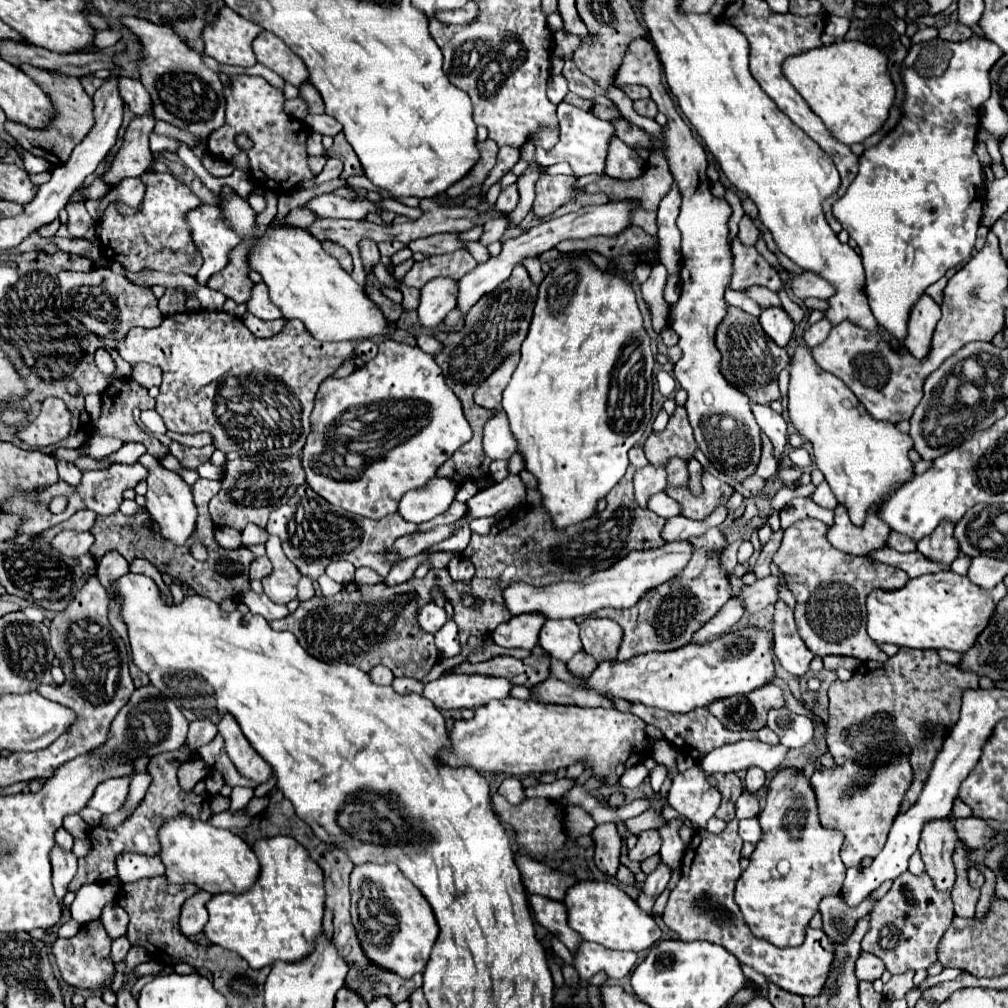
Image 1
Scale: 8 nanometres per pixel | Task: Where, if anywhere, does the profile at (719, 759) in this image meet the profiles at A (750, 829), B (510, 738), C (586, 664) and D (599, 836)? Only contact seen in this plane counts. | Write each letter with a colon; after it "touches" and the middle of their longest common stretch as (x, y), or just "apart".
A: apart
B: apart
C: apart
D: apart

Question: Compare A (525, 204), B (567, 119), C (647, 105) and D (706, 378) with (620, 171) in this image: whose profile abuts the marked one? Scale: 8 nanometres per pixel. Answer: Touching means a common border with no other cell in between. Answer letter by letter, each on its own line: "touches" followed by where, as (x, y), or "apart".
A: apart
B: touches (607, 152)
C: apart
D: touches (625, 143)

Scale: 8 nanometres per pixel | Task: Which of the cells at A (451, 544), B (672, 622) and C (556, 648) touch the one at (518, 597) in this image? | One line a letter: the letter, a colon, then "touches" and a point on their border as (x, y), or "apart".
A: apart
B: touches (651, 588)
C: touches (561, 618)

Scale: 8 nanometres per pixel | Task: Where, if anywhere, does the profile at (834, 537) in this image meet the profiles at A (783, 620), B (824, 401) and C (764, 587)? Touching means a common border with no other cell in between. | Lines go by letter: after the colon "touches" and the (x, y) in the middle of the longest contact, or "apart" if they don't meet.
A: apart
B: touches (850, 517)
C: apart

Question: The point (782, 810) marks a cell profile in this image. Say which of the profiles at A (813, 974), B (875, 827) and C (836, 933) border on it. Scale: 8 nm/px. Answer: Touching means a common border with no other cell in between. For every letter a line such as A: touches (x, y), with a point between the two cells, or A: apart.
A: touches (752, 931)
B: touches (828, 827)
C: touches (822, 898)

